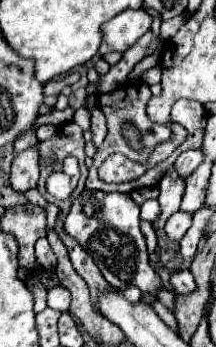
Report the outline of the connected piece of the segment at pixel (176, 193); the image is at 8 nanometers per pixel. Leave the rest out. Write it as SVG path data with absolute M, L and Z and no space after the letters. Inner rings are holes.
M170 166L170 168L166 170L166 174L162 176L158 188L160 188L158 202L160 202L160 206L162 206L162 214L160 214L160 218L158 218L152 226L154 226L154 228L164 228L166 220L180 208L180 200L182 200L182 196L184 196L184 180L178 176L176 168Z

